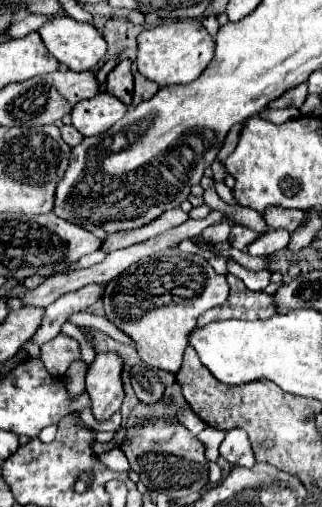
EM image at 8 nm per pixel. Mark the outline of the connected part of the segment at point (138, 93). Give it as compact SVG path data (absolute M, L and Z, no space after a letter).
M134 74L134 96L132 96L132 104L140 104L148 98L152 98L158 92L158 84L150 82L148 78L142 78L142 74Z

